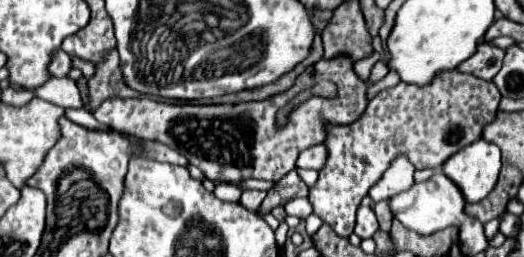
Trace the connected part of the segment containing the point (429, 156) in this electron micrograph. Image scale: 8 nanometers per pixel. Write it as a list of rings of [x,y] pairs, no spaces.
[[[460,71],[438,75],[430,87],[400,83],[380,91],[368,103],[362,119],[328,129],[324,141],[328,147],[328,161],[320,169],[318,181],[310,187],[308,197],[314,213],[340,237],[348,237],[354,231],[356,209],[398,153],[404,153],[416,169],[444,165],[450,155],[482,137],[482,129],[494,121],[500,97],[492,81],[482,81]]]

